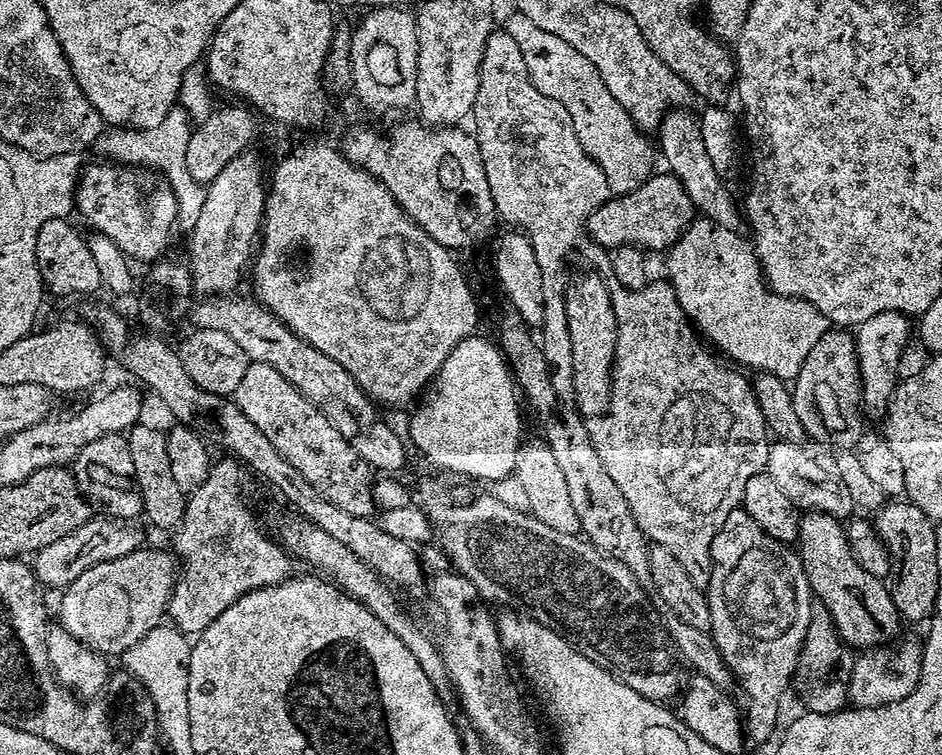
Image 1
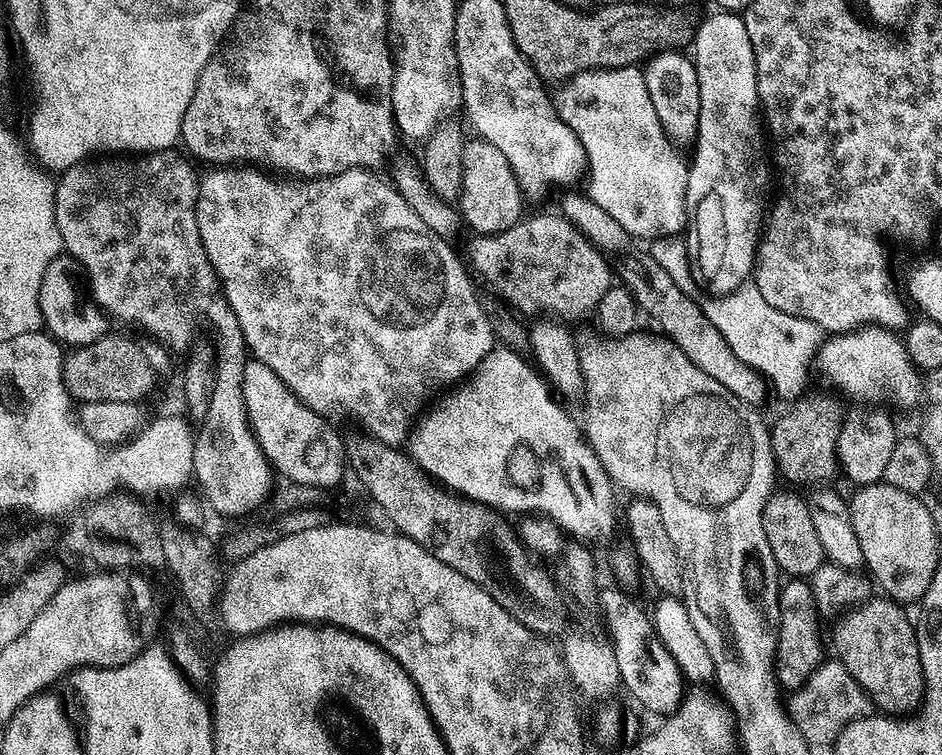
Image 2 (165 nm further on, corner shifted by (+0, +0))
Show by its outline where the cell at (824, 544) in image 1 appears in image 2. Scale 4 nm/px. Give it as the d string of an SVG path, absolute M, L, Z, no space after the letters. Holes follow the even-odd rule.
M884 598L881 599L880 608L870 608L871 606L857 606L853 607L851 610L845 611L843 615L839 617L836 621L836 625L832 628L832 644L830 640L830 648L834 651L835 659L839 660L840 663L846 666L846 670L856 679L858 683L860 683L860 688L868 695L869 700L872 701L873 705L877 709L881 708L881 713L887 714L892 718L900 718L905 714L911 713L913 709L917 707L924 699L924 675L922 674L922 668L920 666L920 655L918 654L918 642L916 641L916 629L914 627L913 621L910 619L908 621L908 616L903 607L897 606L893 601Z

